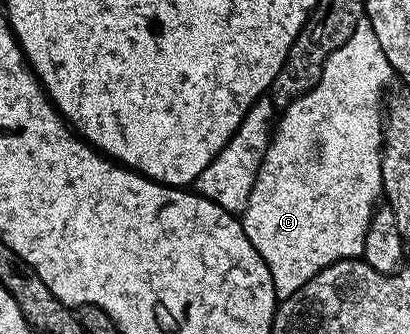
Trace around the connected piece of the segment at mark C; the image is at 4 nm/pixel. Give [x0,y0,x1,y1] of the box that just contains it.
[240,21,394,300]

